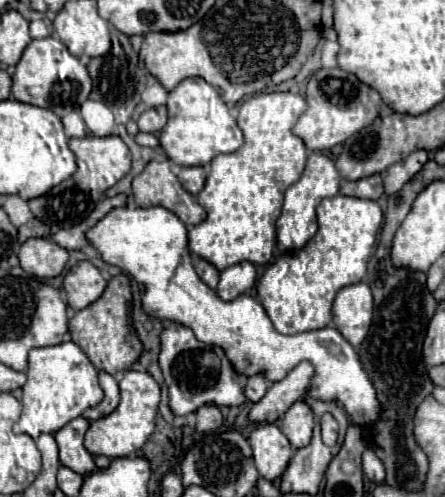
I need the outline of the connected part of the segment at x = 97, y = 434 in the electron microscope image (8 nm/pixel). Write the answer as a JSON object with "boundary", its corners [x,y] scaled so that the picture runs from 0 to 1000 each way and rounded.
{"boundary":[[[285,744],[267,765],[267,785],[272,785],[267,817],[245,837],[204,849],[191,873],[191,901],[204,913],[227,913],[240,922],[290,918],[308,909],[348,865],[348,837],[357,817],[357,773],[344,765],[344,757],[335,748]]]}

